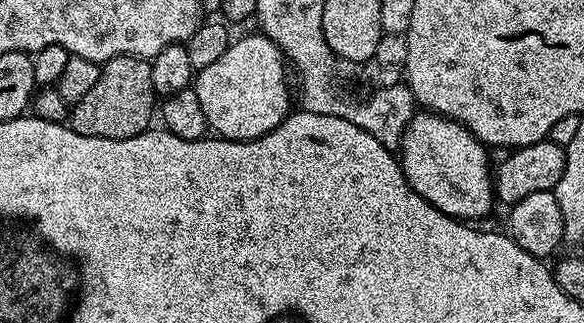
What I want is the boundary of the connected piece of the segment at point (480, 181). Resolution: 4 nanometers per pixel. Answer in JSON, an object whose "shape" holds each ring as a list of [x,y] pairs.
{"shape":[[[429,112],[415,113],[400,147],[402,171],[408,184],[428,204],[459,220],[482,218],[493,206],[494,180],[487,147],[468,128],[450,118]]]}

